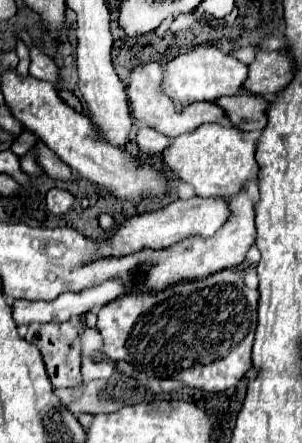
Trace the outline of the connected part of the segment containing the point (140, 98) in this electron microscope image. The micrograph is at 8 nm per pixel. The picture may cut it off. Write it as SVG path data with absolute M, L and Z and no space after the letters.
M142 63L136 69L132 69L132 73L128 75L128 87L126 89L128 89L130 105L132 105L132 117L138 123L144 123L146 127L152 127L158 133L164 133L166 137L176 137L180 133L194 131L196 127L200 127L204 123L220 123L220 125L228 123L224 119L224 111L220 111L220 107L216 107L214 103L190 103L182 111L176 111L172 99L168 99L160 91L162 75L164 75L164 71L162 71L160 63Z

